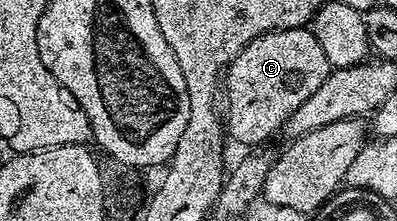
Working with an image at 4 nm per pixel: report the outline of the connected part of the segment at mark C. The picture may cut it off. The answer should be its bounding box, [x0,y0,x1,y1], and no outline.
[222,27,332,146]

